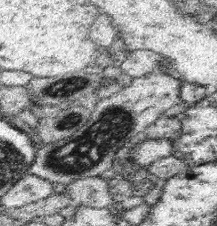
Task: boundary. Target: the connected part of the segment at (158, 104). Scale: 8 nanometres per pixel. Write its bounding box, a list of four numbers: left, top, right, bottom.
[29,74,181,185]

